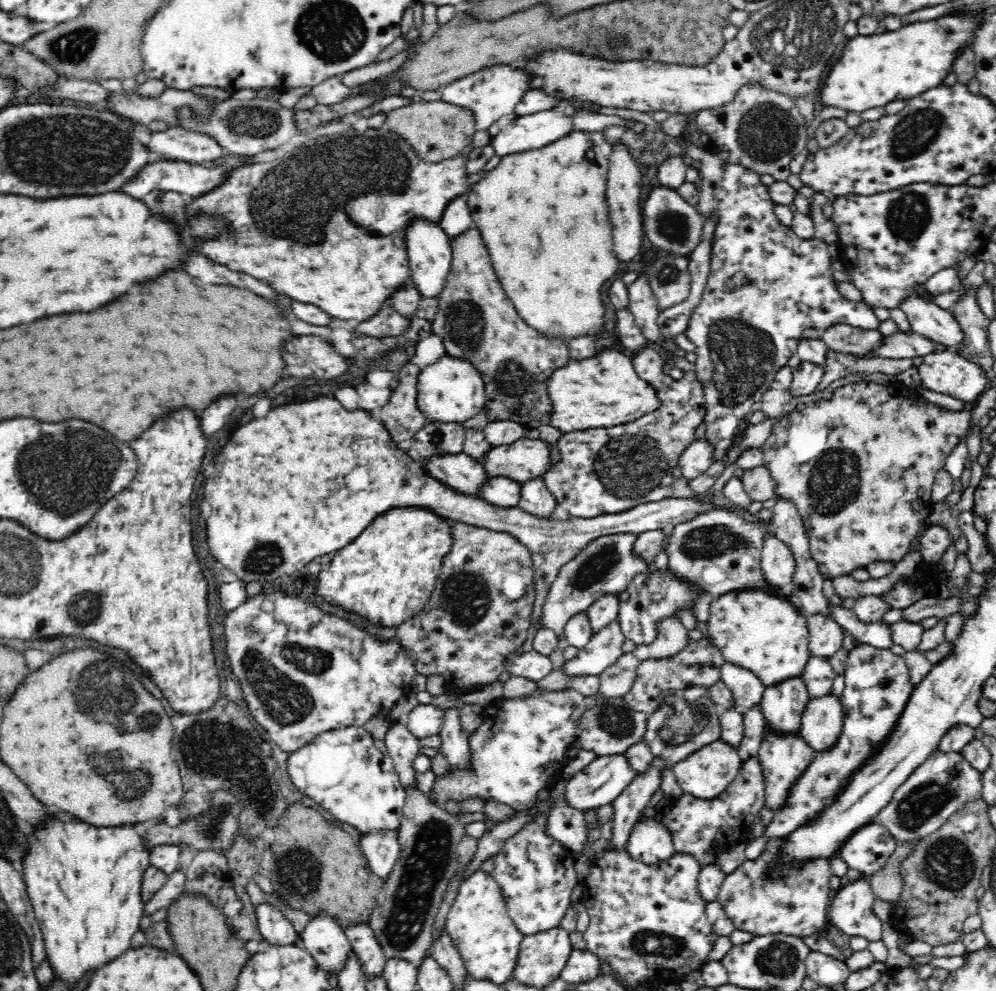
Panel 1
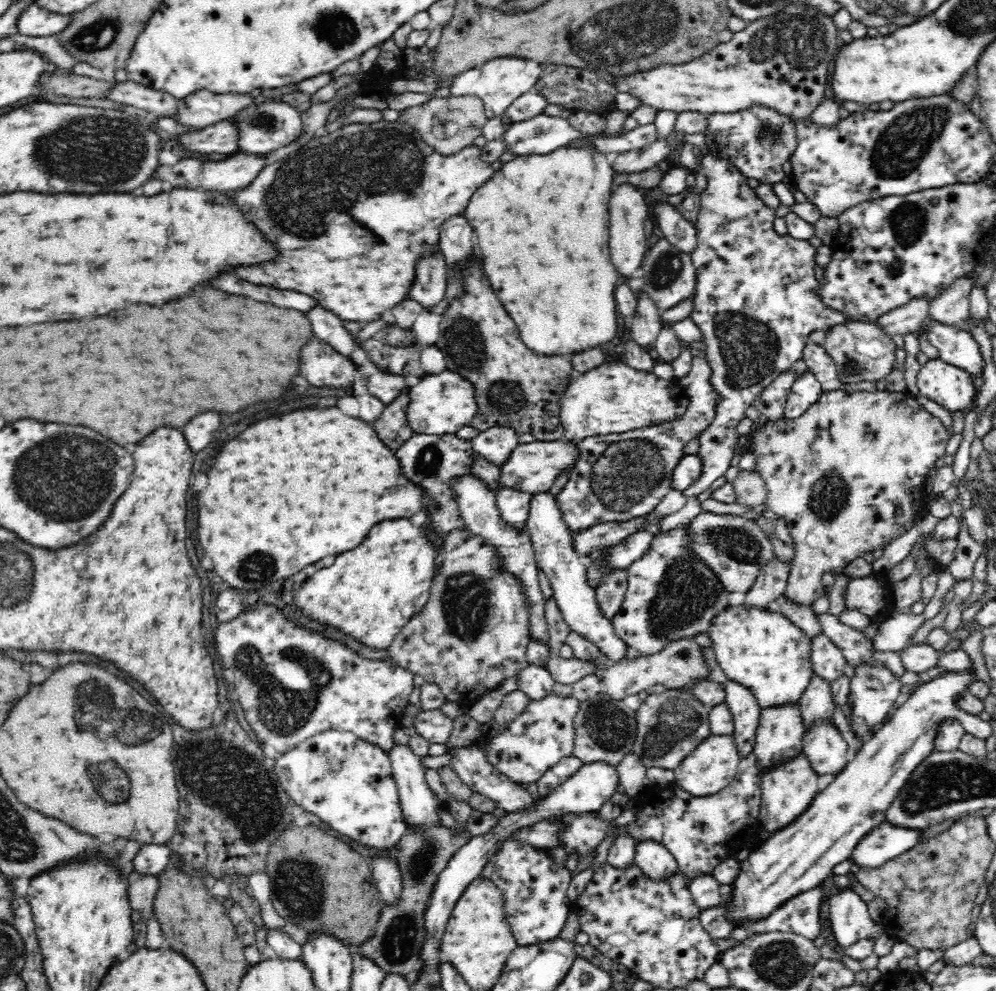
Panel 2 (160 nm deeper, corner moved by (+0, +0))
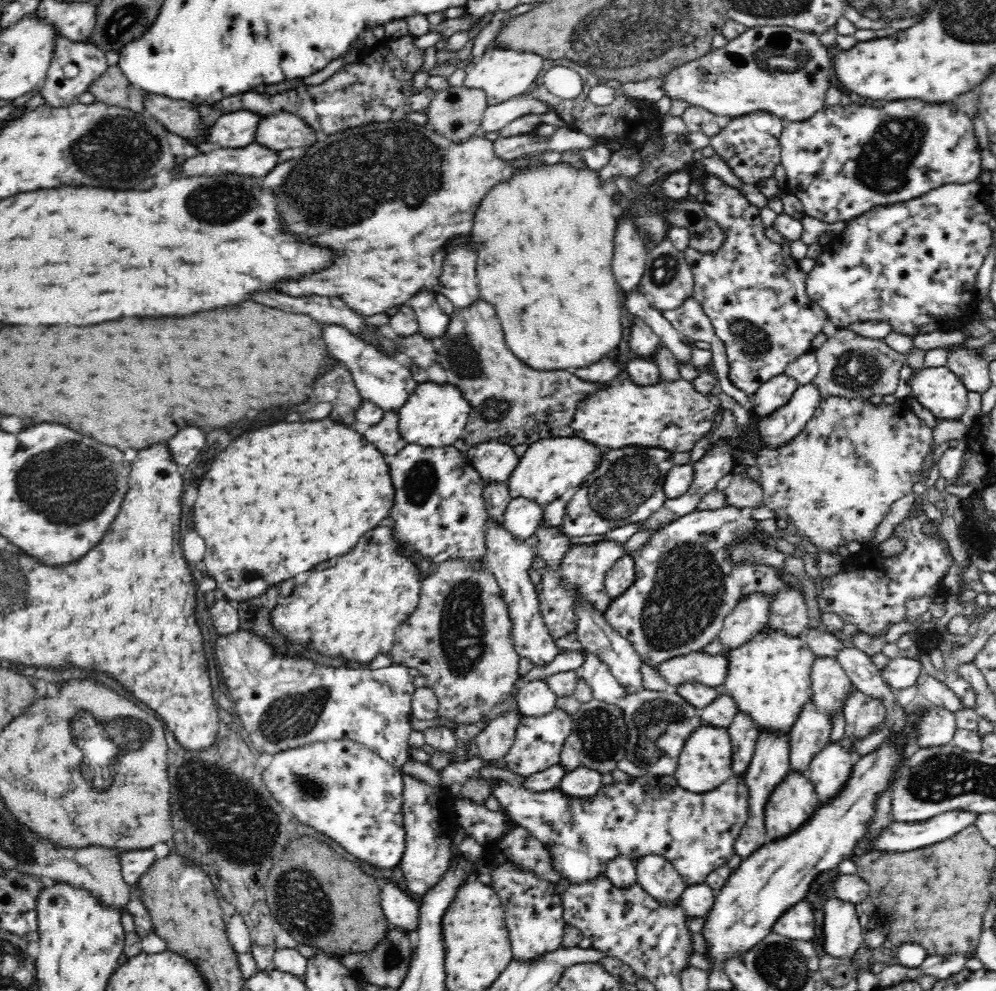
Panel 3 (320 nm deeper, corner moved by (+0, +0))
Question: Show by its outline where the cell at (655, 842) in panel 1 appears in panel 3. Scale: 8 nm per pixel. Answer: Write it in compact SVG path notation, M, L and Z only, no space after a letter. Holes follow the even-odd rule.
M646 855L635 863L637 883L660 903L677 904L687 887L674 865L662 855Z

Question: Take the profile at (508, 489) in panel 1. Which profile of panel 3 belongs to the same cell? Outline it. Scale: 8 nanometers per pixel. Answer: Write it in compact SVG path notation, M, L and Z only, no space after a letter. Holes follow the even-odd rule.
M518 497L508 503L502 525L514 535L514 538L532 541L540 523L544 523L544 506Z

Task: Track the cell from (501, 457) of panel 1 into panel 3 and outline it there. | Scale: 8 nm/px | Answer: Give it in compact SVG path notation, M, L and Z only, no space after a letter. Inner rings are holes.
M576 436L546 438L533 442L525 454L519 458L519 463L507 480L508 492L512 498L524 497L546 506L560 498L568 489L582 485L586 476L592 474L598 468L602 459L603 450L600 450L597 445L594 446L590 441Z

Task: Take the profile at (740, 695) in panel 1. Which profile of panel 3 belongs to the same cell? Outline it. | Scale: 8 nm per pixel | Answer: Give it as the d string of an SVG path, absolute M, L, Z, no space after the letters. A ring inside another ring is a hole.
M742 712L736 714L736 718L727 730L731 737L733 754L732 774L736 775L736 778L742 777L750 766L761 732L754 722Z

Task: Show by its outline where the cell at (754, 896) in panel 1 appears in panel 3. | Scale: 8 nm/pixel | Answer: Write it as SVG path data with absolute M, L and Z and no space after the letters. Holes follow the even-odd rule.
M802 899L782 913L772 930L788 940L811 941L816 932L814 909Z

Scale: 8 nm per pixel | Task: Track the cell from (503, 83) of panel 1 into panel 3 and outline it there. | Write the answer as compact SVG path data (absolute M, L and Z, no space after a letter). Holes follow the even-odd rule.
M491 43L484 50L480 60L474 60L474 66L472 66L472 70L467 71L463 86L482 89L486 93L487 103L490 106L502 104L502 102L506 102L506 100L514 98L518 94L524 94L530 88L530 84L540 74L540 68L544 66L544 60L545 58L535 52L512 50Z

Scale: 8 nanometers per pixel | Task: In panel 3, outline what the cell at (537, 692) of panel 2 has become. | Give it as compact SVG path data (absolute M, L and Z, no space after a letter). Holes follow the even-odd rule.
M540 680L526 682L515 696L516 708L522 717L540 718L546 714L552 714L555 709L557 697L554 692Z

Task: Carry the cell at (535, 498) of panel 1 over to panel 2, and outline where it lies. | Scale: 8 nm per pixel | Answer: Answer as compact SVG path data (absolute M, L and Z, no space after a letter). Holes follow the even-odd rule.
M549 492L532 496L524 530L531 538L537 567L545 572L550 581L553 596L570 630L590 639L590 642L598 647L610 664L626 660L628 646L615 631L611 619L606 619L603 615L595 588L589 585L587 579L587 562L576 552L573 545L573 533L564 522L557 499L554 499Z

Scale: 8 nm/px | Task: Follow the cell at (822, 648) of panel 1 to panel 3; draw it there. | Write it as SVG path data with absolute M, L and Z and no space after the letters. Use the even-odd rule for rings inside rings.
M816 658L812 666L811 682L813 687L813 704L826 711L832 720L842 713L853 685L837 658Z

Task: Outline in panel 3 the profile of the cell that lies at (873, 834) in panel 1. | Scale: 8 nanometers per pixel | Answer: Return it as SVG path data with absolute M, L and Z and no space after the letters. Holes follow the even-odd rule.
M950 810L926 821L894 821L874 842L874 852L908 852L945 841L975 824L977 812Z

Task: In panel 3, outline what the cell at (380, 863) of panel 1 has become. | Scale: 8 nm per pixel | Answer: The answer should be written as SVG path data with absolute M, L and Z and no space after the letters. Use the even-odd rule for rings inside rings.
M385 882L380 886L380 898L389 929L398 929L414 939L419 925L419 903L413 895L402 892L396 884Z

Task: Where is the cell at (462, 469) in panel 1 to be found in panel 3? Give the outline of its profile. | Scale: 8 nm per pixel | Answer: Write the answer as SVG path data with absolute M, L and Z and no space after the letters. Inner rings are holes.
M496 521L487 522L486 531L485 564L487 570L492 573L500 587L500 595L508 607L508 617L512 621L510 626L510 641L512 649L519 658L528 658L533 667L544 668L560 653L556 647L552 635L548 633L548 627L544 626L544 617L540 613L540 605L536 598L536 589L528 577L528 570L532 566L532 558L535 556L535 547L531 541L514 538L510 531Z

